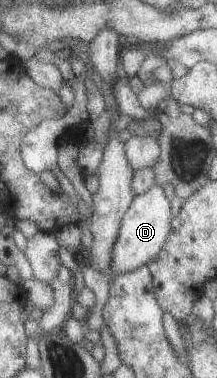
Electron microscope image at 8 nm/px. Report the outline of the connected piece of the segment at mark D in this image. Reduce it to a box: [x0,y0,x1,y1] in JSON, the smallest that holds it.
[112,183,173,274]

